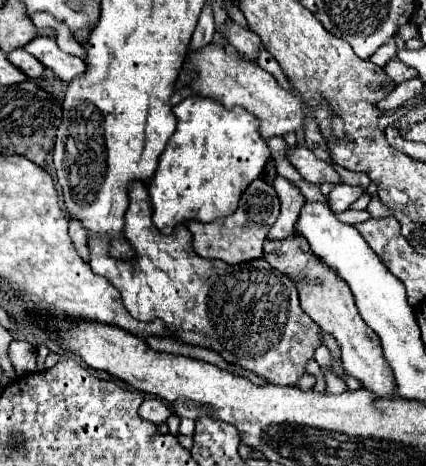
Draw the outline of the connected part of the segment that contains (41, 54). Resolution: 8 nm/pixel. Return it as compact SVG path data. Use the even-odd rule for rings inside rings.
M36 36L26 44L26 52L30 52L36 60L40 60L46 68L50 68L58 78L62 78L68 84L86 72L84 60L62 52L54 38Z

